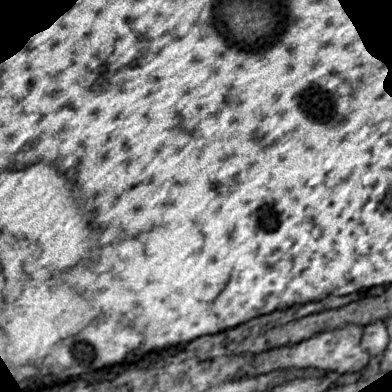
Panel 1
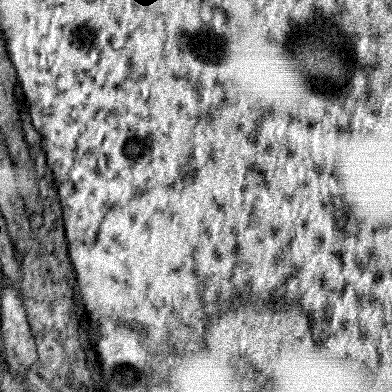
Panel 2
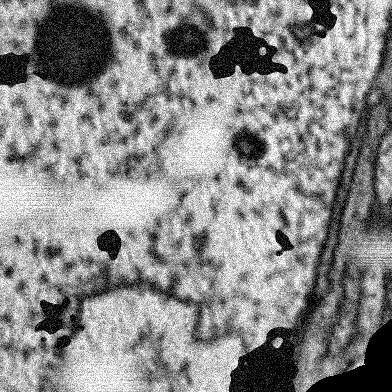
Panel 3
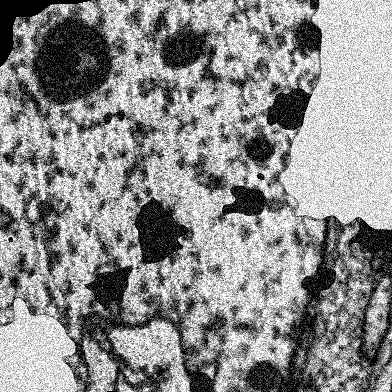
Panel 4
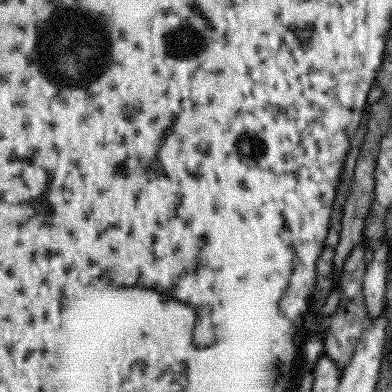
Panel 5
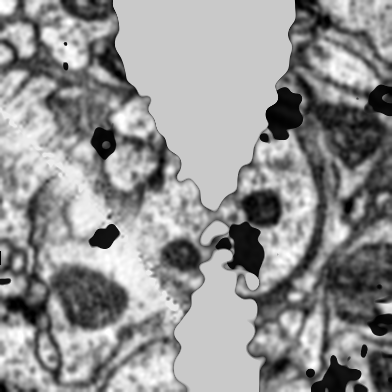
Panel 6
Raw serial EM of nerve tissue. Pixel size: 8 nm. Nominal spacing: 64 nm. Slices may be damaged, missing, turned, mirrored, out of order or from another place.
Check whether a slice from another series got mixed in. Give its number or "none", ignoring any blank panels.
6

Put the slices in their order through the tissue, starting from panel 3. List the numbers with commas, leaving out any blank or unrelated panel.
3, 5, 1, 2, 4

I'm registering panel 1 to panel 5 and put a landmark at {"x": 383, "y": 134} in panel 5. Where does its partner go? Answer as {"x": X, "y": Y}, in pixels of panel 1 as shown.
{"x": 349, "y": 321}

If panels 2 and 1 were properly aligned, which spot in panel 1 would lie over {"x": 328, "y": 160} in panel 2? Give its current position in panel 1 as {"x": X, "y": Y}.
{"x": 155, "y": 64}

